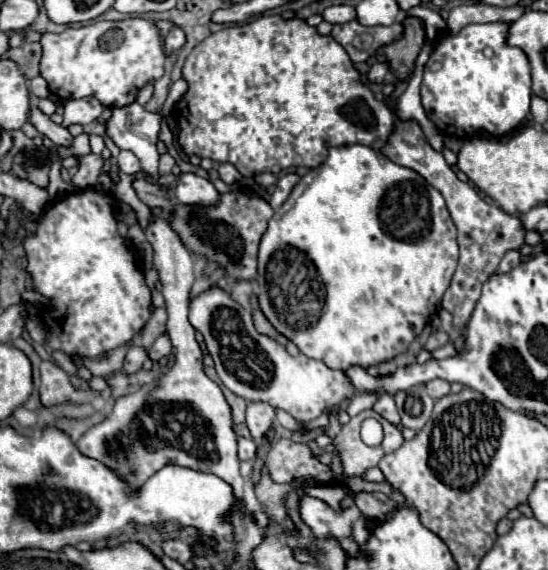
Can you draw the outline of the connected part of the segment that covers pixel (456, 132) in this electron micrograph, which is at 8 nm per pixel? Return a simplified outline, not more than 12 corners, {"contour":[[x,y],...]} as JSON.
{"contour":[[506,23],[438,39],[422,107],[450,137],[530,113],[530,65]]}

